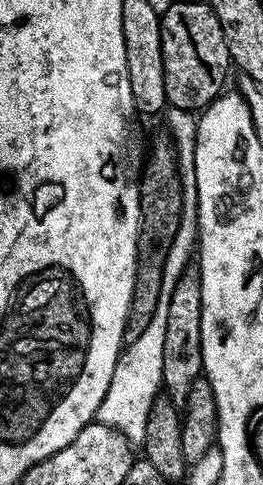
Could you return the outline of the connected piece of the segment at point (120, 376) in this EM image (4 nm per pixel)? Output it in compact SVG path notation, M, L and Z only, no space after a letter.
M188 200L184 203L184 211L180 217L180 227L174 236L174 244L166 256L166 264L162 272L162 296L158 296L158 308L154 318L146 326L146 331L137 340L129 343L120 351L120 358L115 364L114 374L111 376L110 387L102 404L96 409L95 421L105 423L115 430L122 432L134 446L141 445L145 438L146 420L152 402L163 387L162 351L163 337L166 334L167 309L170 304L170 294L178 284L182 272L194 256L194 247L198 242L198 227L196 225L196 203Z

